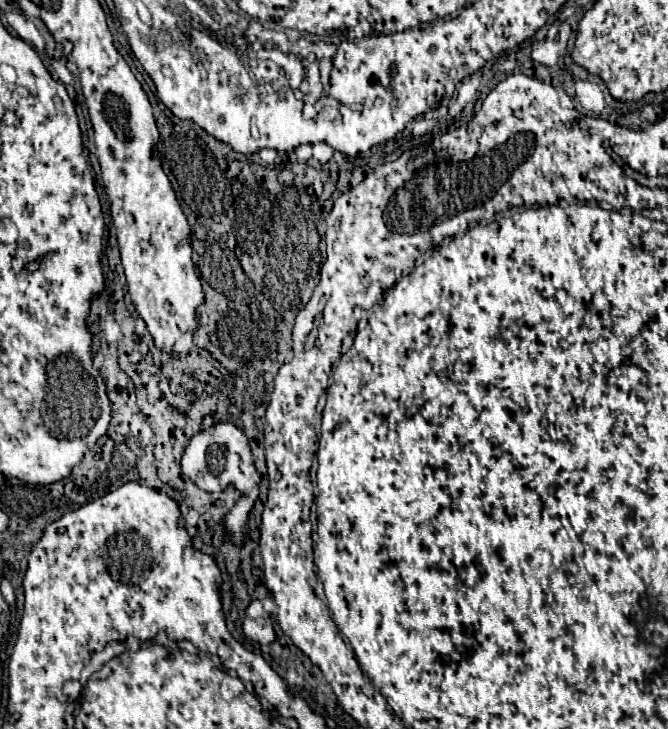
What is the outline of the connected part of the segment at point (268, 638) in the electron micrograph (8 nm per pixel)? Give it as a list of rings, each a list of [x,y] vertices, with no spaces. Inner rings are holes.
[[[254,600],[246,608],[246,620],[244,620],[244,634],[258,642],[258,644],[272,644],[276,640],[274,628],[272,628],[272,618],[270,614],[262,608],[260,600]]]

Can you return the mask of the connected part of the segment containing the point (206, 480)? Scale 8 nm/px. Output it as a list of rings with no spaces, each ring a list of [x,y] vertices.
[[[218,420],[210,428],[196,432],[182,454],[182,472],[206,492],[222,492],[226,486],[234,486],[240,492],[236,508],[226,516],[226,528],[230,530],[230,540],[242,544],[244,522],[260,494],[260,474],[254,466],[254,456],[244,430],[230,420]]]

